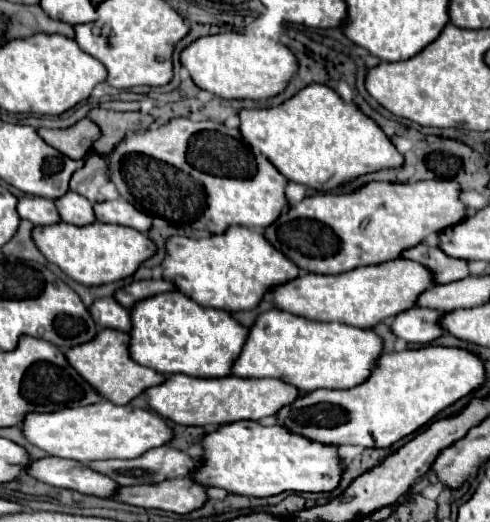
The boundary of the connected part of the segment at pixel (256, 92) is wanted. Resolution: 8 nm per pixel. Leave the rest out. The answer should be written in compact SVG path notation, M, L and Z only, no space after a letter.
M218 33L200 37L182 51L180 61L200 89L222 99L276 97L286 89L288 81L298 71L298 61L286 45L246 33Z

